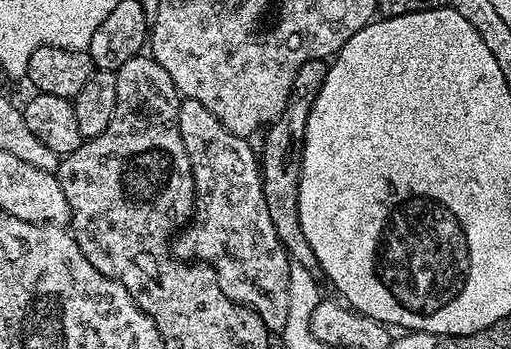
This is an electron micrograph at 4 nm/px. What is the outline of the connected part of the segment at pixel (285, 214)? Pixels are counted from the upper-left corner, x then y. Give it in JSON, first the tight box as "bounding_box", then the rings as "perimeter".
{"bounding_box":[260,58,328,272],"perimeter":[[[325,58],[308,60],[296,72],[296,78],[290,89],[290,98],[281,114],[269,123],[266,139],[260,146],[260,169],[262,171],[262,191],[264,204],[268,204],[268,216],[272,219],[272,228],[276,228],[276,236],[282,241],[287,254],[304,268],[314,272],[318,270],[318,261],[312,258],[312,248],[300,228],[300,212],[298,211],[298,185],[300,184],[300,168],[302,167],[302,137],[308,124],[310,106],[316,100],[320,88],[326,79],[328,62]]]}

